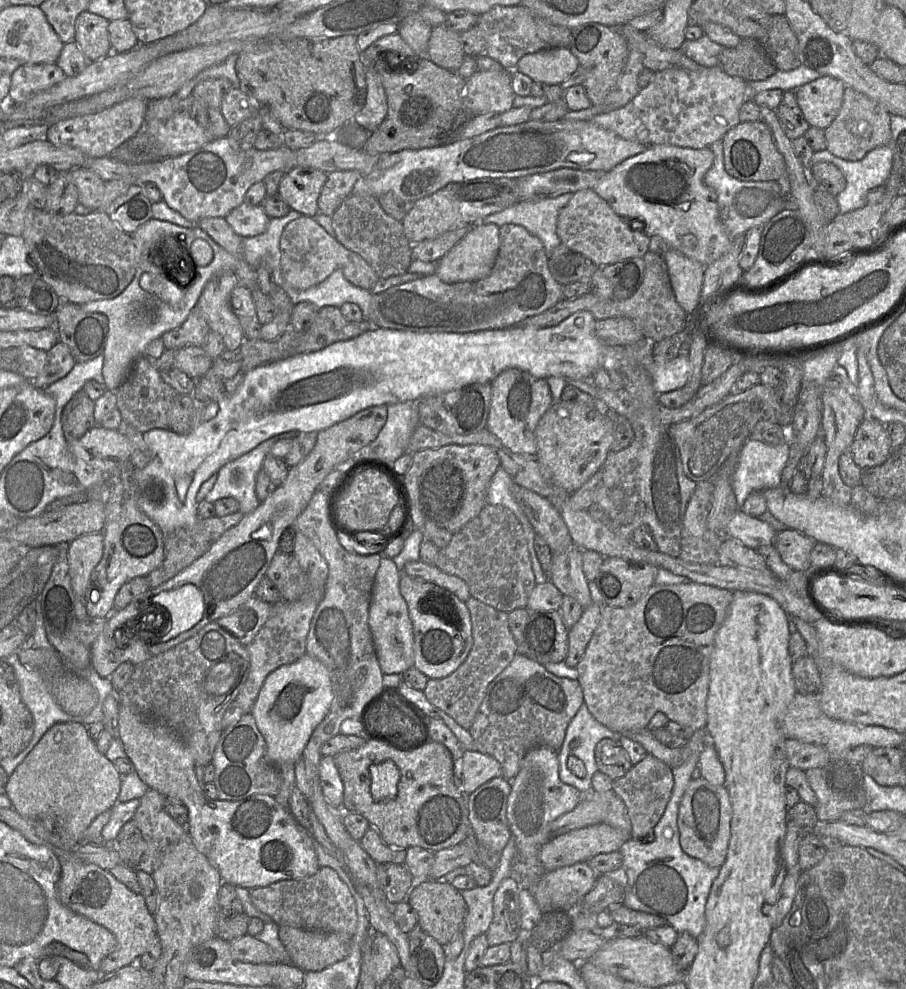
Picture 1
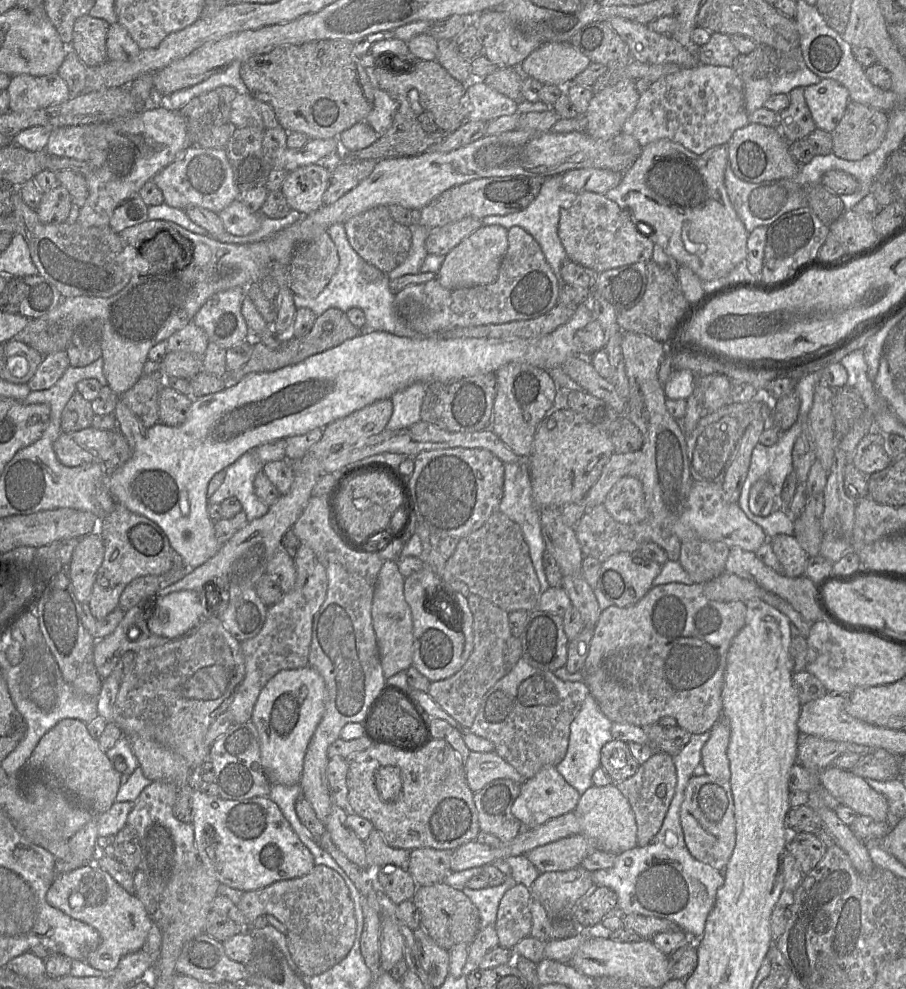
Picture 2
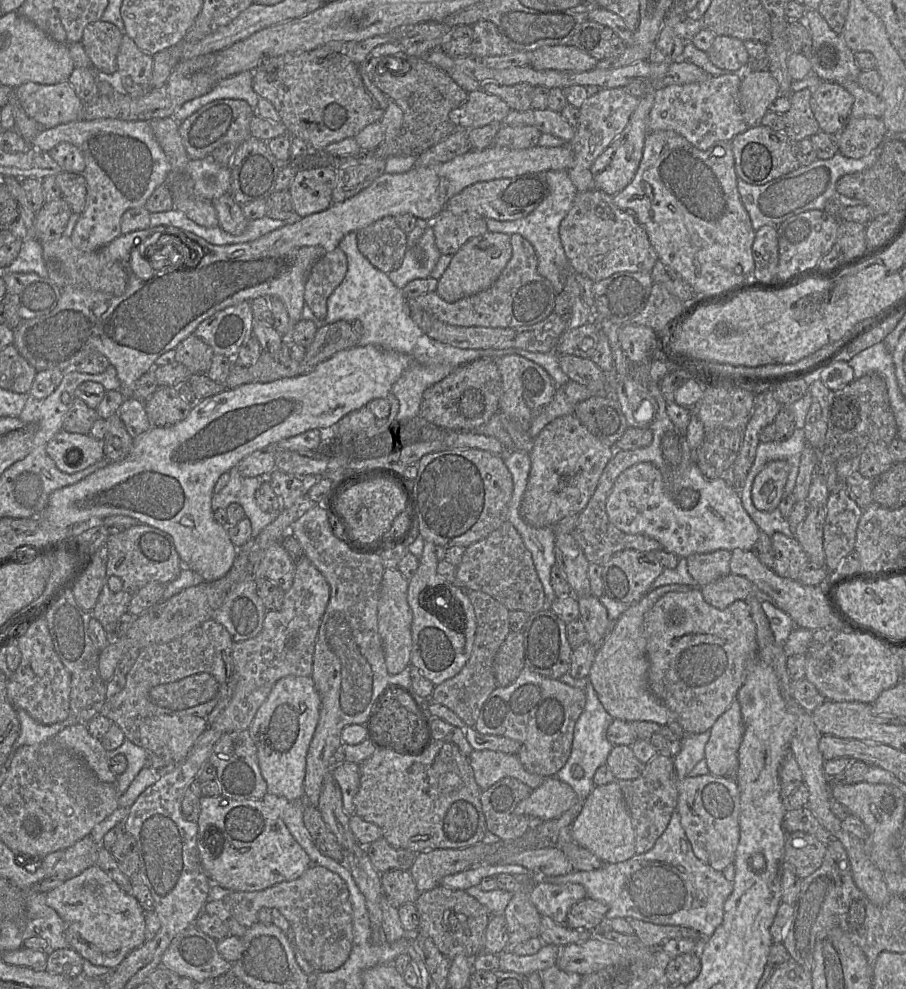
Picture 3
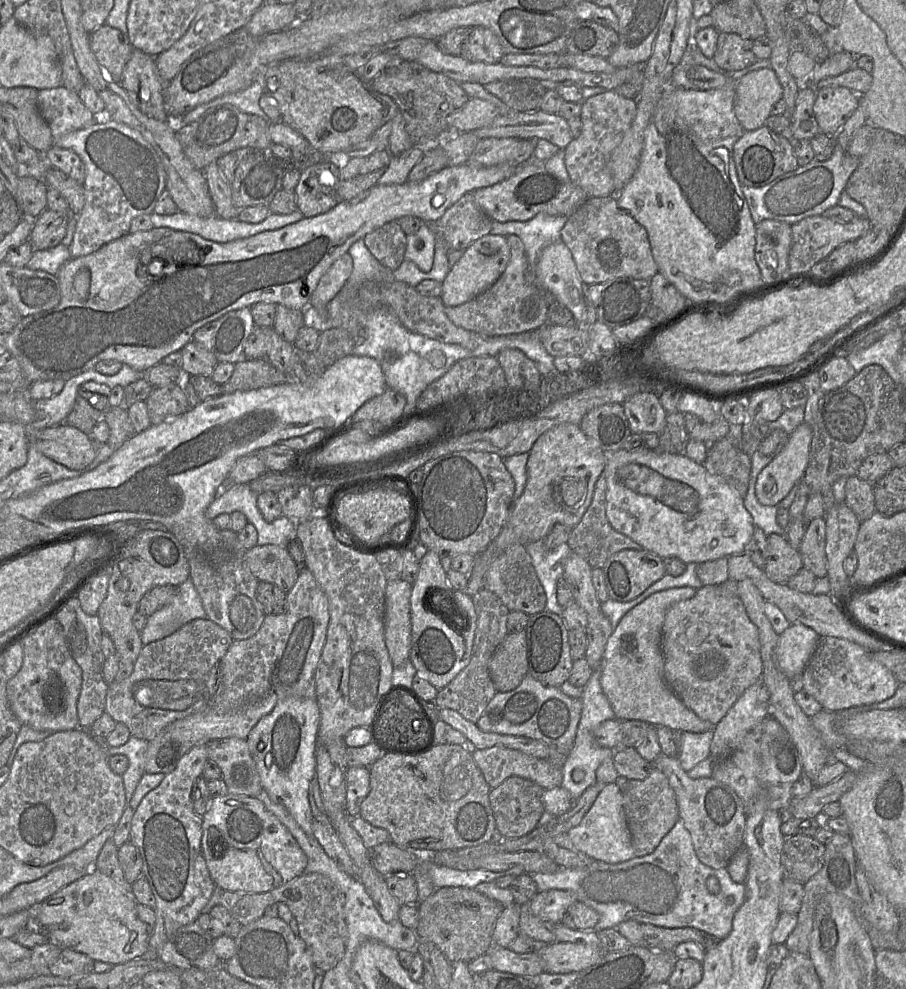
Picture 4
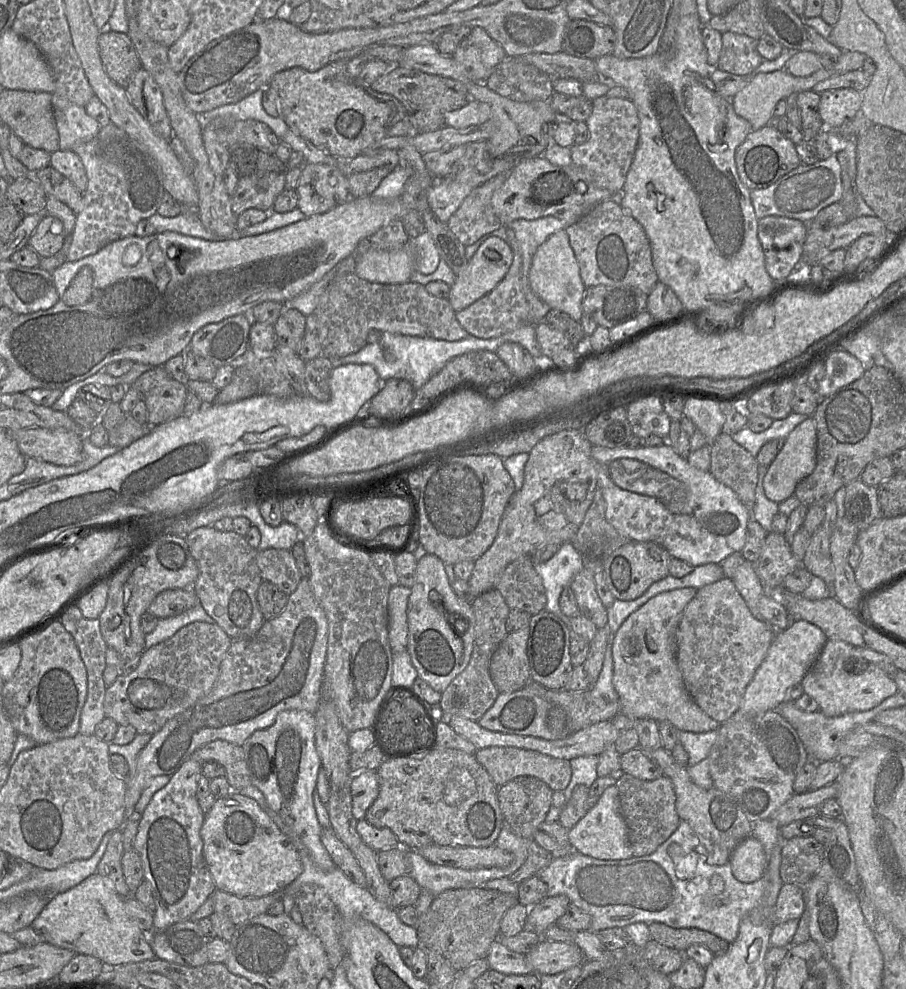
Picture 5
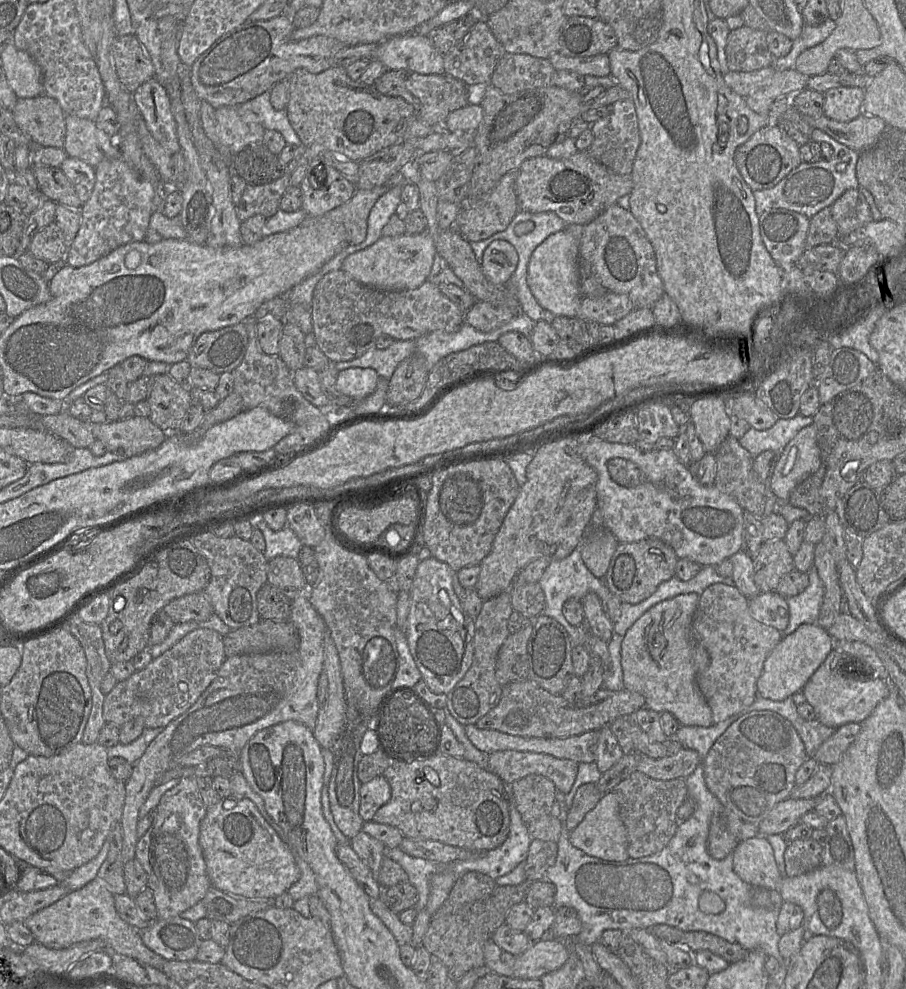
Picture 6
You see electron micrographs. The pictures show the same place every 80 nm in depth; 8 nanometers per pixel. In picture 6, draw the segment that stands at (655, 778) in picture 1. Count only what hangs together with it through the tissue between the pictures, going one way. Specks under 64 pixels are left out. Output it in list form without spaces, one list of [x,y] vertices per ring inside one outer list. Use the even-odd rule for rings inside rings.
[[[635,771],[613,788],[613,792],[617,796],[620,817],[627,830],[628,855],[631,858],[641,858],[662,851],[680,824],[677,810],[688,798],[686,780],[656,780]]]

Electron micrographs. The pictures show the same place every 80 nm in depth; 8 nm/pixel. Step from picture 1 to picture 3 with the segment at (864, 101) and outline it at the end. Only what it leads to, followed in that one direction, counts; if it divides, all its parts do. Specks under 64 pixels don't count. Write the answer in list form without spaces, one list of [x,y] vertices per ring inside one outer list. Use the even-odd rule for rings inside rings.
[[[849,118],[838,135],[839,151],[847,158],[860,159],[885,139],[886,127],[881,118]]]

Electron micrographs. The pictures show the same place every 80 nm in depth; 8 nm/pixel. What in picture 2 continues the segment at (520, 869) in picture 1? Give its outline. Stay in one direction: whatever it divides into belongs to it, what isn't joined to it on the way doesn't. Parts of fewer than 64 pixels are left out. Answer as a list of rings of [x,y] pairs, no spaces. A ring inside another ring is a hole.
[[[546,766],[521,784],[520,794],[514,801],[511,812],[524,828],[533,828],[544,825],[551,819],[574,812],[579,799],[578,791],[565,781],[556,767]]]

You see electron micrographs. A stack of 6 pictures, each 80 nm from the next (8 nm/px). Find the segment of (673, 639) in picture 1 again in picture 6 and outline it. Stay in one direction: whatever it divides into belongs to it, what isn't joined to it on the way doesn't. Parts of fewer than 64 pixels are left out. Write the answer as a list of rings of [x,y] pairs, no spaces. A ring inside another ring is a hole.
[[[712,584],[700,595],[693,616],[693,638],[709,654],[709,664],[696,674],[696,682],[712,710],[714,724],[754,703],[765,660],[782,640],[782,631],[751,616],[748,600],[735,585]]]

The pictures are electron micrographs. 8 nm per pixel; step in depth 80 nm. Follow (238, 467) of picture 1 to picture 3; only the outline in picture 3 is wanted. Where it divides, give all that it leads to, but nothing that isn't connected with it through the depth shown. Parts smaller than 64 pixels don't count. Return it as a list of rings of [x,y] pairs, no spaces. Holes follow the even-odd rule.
[[[237,465],[229,470],[229,474],[226,486],[212,498],[212,510],[226,509],[231,503],[240,504],[250,520],[253,537],[256,537],[279,514],[263,511],[256,501],[256,490],[266,477],[244,477],[239,473]]]

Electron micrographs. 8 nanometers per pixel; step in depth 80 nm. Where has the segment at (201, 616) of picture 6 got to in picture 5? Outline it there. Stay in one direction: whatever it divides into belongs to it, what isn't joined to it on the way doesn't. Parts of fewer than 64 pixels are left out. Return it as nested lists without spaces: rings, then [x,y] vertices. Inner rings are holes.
[[[167,589],[160,592],[149,605],[147,612],[160,618],[179,615],[198,604],[192,589]]]

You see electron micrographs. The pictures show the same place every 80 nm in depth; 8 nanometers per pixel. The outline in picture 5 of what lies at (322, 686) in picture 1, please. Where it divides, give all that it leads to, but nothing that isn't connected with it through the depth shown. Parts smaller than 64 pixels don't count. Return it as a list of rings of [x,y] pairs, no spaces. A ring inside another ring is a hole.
[[[299,710],[283,711],[272,726],[254,732],[242,747],[251,784],[263,793],[269,807],[306,847],[315,865],[324,871],[333,870],[336,865],[322,844],[323,828],[313,802],[321,769],[321,759],[315,746],[315,714]]]

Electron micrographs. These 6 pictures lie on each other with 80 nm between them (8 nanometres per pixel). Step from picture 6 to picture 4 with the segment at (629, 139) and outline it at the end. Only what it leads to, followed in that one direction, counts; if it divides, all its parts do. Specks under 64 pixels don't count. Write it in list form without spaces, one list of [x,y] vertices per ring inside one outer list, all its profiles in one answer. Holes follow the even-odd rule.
[[[605,90],[582,101],[582,130],[564,149],[565,166],[570,181],[583,189],[588,197],[615,195],[610,159],[615,148],[630,129],[637,112],[637,101],[622,96],[615,90]]]

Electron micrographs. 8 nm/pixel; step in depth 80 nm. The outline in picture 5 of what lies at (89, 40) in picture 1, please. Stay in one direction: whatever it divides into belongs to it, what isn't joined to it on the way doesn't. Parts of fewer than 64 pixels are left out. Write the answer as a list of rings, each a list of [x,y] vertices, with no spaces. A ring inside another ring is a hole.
[[[105,28],[101,30],[98,45],[107,74],[126,89],[134,73],[142,67],[131,38],[128,34]]]

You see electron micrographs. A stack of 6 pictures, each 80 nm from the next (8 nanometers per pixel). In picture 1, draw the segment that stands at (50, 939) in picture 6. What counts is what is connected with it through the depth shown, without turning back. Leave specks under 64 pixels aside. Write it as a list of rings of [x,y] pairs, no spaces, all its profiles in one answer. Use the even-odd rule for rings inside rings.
[[[59,852],[58,858],[61,865],[57,884],[59,901],[73,912],[105,927],[117,940],[117,948],[102,960],[99,971],[110,973],[137,964],[140,956],[157,939],[154,914],[148,910],[142,894],[132,892],[108,870],[79,861],[68,852]]]

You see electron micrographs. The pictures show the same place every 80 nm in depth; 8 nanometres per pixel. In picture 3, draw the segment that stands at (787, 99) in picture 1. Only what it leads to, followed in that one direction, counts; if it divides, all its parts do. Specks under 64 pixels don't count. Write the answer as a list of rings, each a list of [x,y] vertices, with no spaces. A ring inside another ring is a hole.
[[[804,88],[789,96],[790,109],[783,116],[786,124],[784,132],[791,142],[810,138],[820,131],[810,106],[812,91]]]

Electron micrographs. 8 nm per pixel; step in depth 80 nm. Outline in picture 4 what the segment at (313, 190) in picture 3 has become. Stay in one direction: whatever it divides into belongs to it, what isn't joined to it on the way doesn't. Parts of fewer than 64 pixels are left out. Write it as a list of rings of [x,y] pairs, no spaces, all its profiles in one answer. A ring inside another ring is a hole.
[[[322,161],[301,171],[295,189],[297,210],[304,218],[328,212],[343,201],[337,194],[339,162]]]

